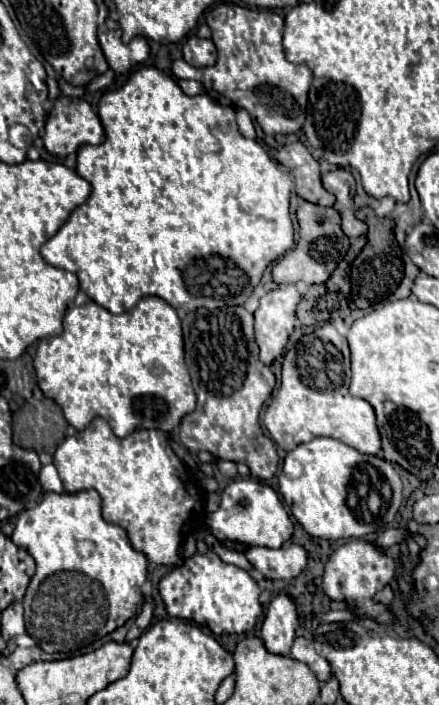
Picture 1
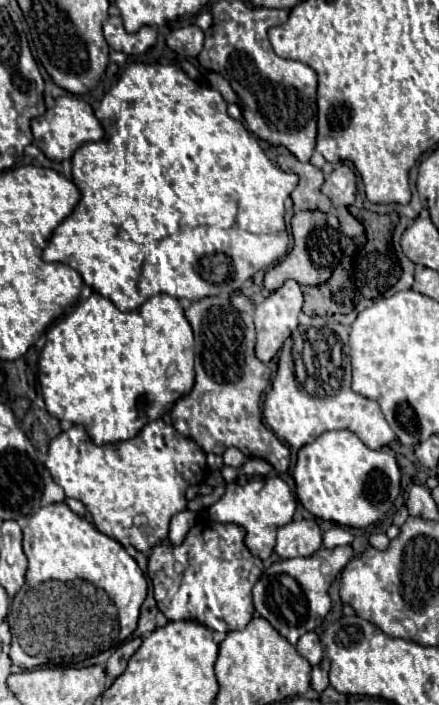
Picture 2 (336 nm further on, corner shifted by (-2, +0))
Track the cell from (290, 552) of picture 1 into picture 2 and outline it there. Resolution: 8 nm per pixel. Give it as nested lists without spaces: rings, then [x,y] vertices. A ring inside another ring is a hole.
[[[294,520],[278,530],[274,552],[280,558],[310,556],[322,544],[322,532],[316,520]]]

